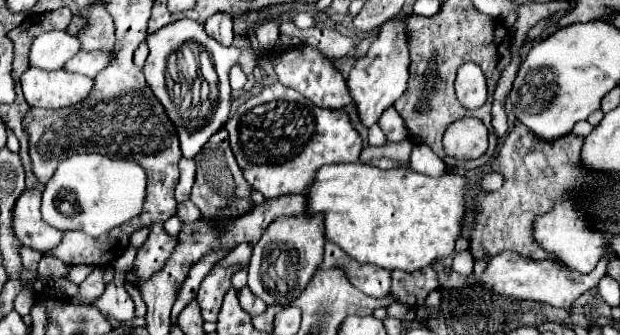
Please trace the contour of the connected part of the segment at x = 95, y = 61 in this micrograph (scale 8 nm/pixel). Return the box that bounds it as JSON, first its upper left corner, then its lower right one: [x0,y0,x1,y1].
[65,50,113,78]

